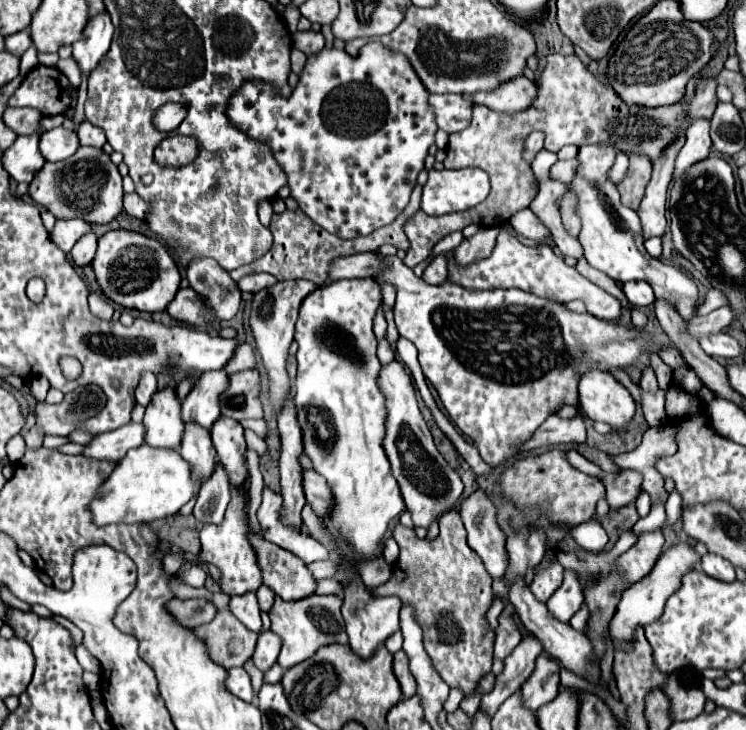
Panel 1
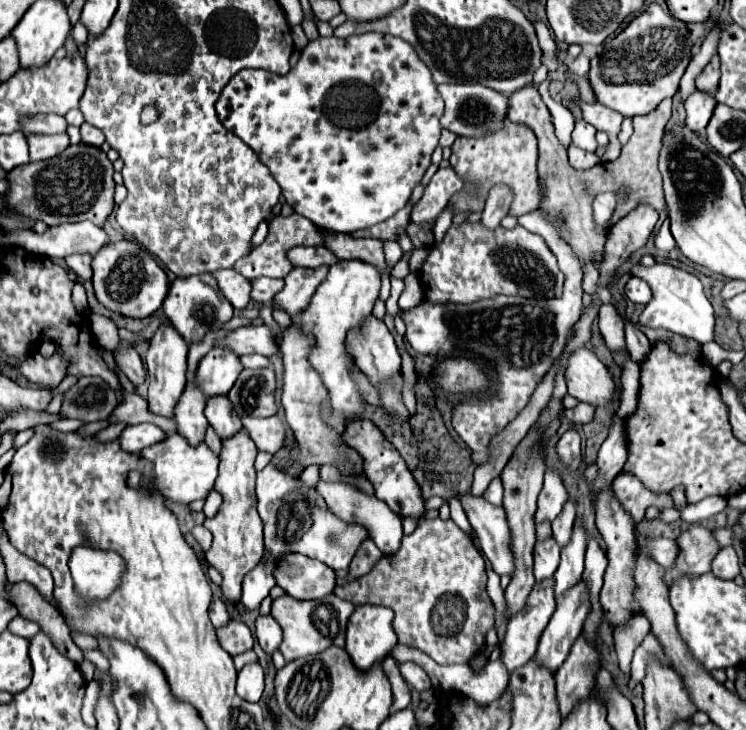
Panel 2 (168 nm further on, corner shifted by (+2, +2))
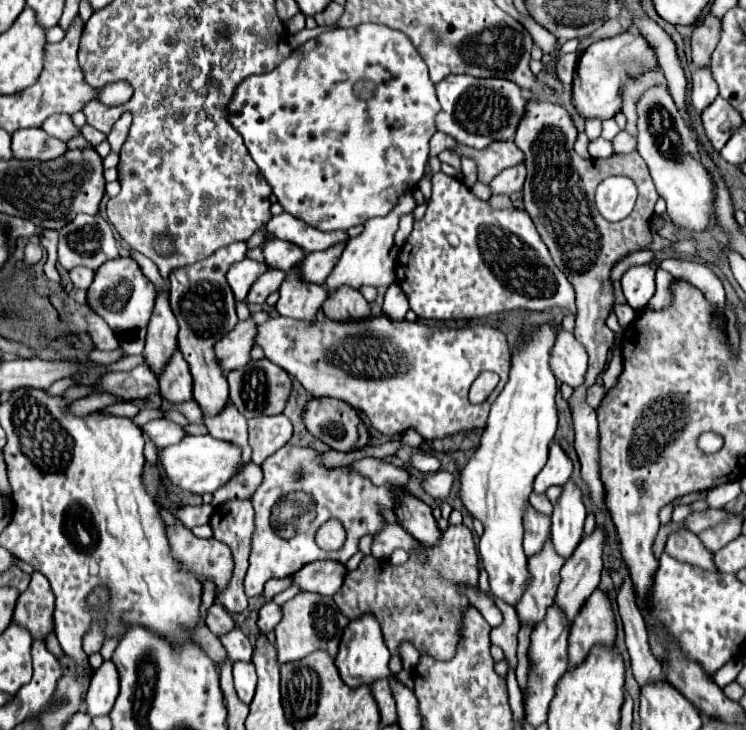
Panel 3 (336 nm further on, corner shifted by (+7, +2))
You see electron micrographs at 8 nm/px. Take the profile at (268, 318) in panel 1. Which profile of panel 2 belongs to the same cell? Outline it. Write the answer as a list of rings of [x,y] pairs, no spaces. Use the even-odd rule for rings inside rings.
[[[295,267],[293,273],[285,277],[285,287],[273,297],[271,305],[275,309],[285,311],[291,319],[295,319],[301,309],[309,303],[309,297],[315,293],[315,289],[325,281],[327,277],[325,267],[321,269],[305,269],[305,267]]]

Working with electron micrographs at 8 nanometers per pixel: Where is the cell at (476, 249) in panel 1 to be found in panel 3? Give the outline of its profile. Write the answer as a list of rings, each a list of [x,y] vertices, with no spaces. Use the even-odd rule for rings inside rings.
[[[518,163],[518,165],[508,167],[502,173],[498,173],[498,177],[490,183],[490,187],[492,187],[494,193],[512,195],[514,191],[520,191],[522,189],[524,179],[526,179],[526,165],[524,163]]]

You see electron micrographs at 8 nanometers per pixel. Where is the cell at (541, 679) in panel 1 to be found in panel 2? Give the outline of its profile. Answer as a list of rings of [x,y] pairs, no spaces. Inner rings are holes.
[[[581,581],[579,585],[575,585],[573,589],[569,589],[569,593],[565,593],[565,597],[559,597],[557,599],[557,609],[549,621],[549,625],[545,627],[541,639],[539,639],[539,647],[537,647],[537,653],[533,657],[533,661],[539,665],[539,667],[545,667],[549,669],[551,673],[557,673],[557,669],[563,665],[563,661],[567,659],[575,639],[581,635],[581,627],[583,627],[583,621],[587,617],[591,609],[591,603],[589,603],[589,591],[585,587],[585,583]]]

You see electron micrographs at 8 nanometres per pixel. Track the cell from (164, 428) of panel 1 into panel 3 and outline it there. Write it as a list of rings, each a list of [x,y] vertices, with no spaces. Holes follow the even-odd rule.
[[[156,291],[156,305],[152,319],[148,323],[148,333],[146,333],[146,347],[144,347],[144,357],[146,363],[154,369],[154,373],[162,373],[164,365],[168,363],[168,357],[178,347],[178,321],[170,309],[168,295],[164,291]]]

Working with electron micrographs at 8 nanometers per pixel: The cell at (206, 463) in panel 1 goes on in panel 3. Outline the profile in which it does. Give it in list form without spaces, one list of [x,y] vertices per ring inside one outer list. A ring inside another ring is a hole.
[[[176,349],[160,373],[160,395],[168,401],[192,399],[192,375],[180,349]]]

